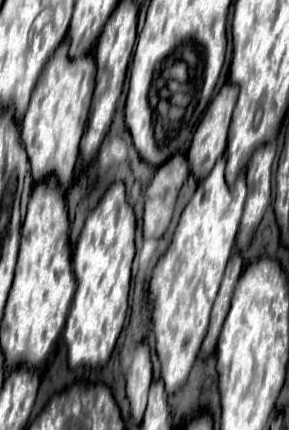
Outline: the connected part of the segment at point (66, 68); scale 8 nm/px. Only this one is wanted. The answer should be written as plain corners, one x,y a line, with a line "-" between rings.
61,41
61,47
53,53
53,59
45,63
45,71
33,89
29,107
21,123
21,139
31,163
31,175
35,181
43,181
47,175
55,175
61,185
71,185
73,169
79,157
79,141
87,125
91,95
95,87
95,59
93,55
69,57
69,43

